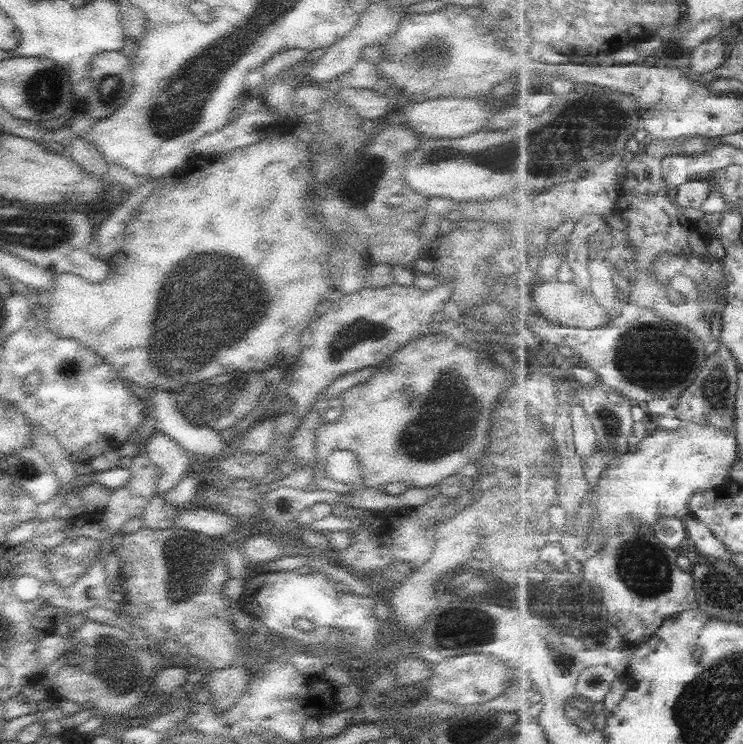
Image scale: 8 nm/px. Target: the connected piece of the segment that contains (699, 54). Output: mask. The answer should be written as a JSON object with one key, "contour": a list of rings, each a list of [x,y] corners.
{"contour":[[[715,36],[709,38],[707,42],[703,42],[699,48],[692,48],[689,58],[691,62],[686,62],[687,66],[691,66],[689,70],[697,77],[701,74],[707,74],[709,71],[718,69],[725,60],[723,59],[723,51],[725,47],[723,36]]]}

